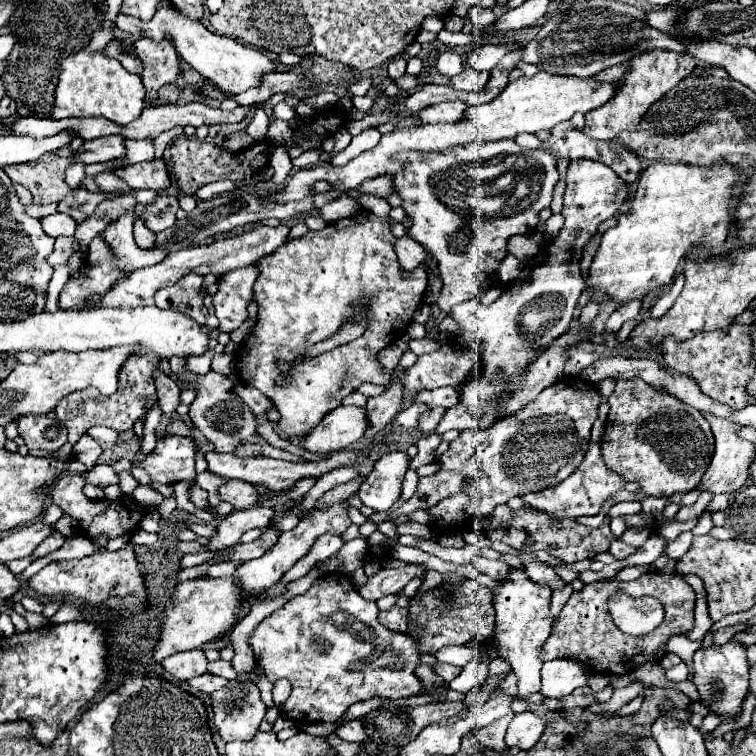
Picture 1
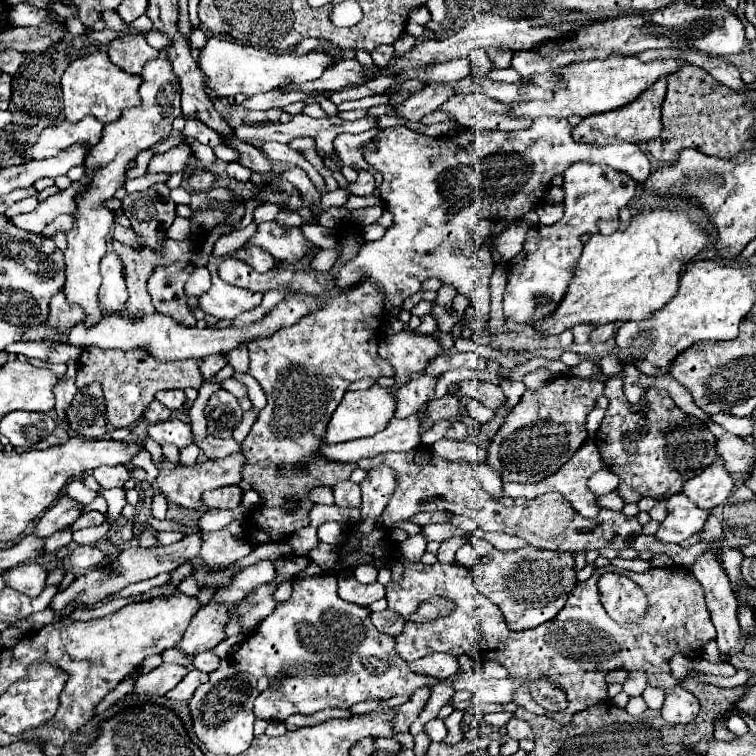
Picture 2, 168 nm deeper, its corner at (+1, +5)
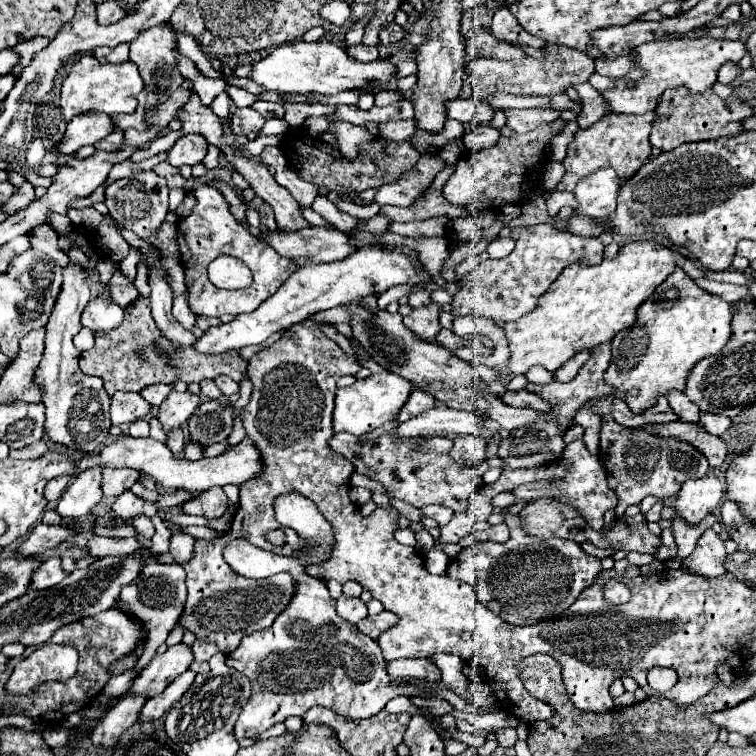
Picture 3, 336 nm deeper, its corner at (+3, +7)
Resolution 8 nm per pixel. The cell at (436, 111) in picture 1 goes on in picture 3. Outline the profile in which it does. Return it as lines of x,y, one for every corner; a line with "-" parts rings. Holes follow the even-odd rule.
510,108
504,110
506,116
506,126
518,134
534,130
536,126
544,124
544,122
552,122
556,118
560,118
560,110
554,108
530,108
530,110
518,110
518,108

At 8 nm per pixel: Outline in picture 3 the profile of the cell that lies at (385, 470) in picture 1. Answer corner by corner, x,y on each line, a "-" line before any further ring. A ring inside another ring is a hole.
352,486
350,488
350,500
354,504
366,504
366,502
372,500
372,492
368,488
356,488
356,486

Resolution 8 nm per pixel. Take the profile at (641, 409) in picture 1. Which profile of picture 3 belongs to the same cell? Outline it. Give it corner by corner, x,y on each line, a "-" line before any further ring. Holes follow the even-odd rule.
612,416
602,418
598,456
604,464
608,486
618,496
616,516
622,516
630,504
640,504
646,496
672,498
678,494
684,480
700,478
708,472
706,456
692,444
678,438
662,438
644,428
620,426

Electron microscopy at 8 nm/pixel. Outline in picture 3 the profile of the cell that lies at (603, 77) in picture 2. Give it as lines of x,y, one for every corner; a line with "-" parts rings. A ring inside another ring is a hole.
700,38
700,40
660,40
660,42
646,42
642,46
632,48
634,52
634,68
632,70
644,70
644,76
638,80
632,80
628,76
612,78
614,88
604,90
602,98
606,100
606,106
610,112
628,112
628,114
644,114
648,110
656,108
658,96
666,88
674,86
688,86
692,92
704,92
714,86
718,78
718,70
724,62
740,62
744,56
744,42
740,40
712,40
712,38

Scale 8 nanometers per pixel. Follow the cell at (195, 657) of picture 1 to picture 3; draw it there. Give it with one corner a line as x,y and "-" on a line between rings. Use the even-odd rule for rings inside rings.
142,694
120,698
112,708
106,710
100,724
92,730
92,734
90,734
92,742
102,744
102,746
116,744
118,738
122,736
122,732
138,720
140,708
146,704
146,700
148,700
148,696
142,696

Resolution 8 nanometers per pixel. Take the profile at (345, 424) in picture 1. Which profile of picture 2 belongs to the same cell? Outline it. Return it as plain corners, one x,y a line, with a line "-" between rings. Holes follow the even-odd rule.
370,386
368,390
348,390
338,404
338,410
334,412
334,418
328,424
326,440
356,440
362,436
374,436
376,432
382,432
396,410
396,388
382,388
382,386

